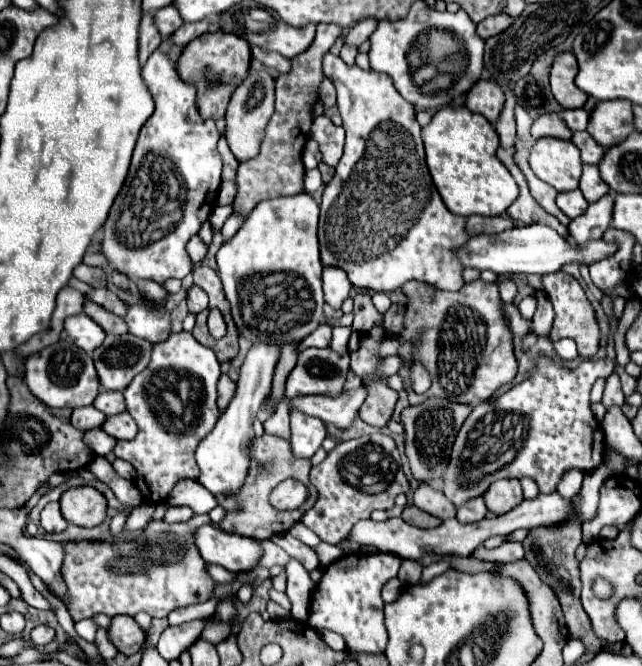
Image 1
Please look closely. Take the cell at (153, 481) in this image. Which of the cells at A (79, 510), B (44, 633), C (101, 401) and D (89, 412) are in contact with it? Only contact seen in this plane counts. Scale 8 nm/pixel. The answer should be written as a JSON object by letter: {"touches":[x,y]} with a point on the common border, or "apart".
{"A":"apart","B":"apart","C":{"touches":[124,401]},"D":"apart"}

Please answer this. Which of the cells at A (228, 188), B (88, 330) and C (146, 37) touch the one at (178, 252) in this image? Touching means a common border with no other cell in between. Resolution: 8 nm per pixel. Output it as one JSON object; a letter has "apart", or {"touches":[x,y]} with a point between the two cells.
{"A":{"touches":[217,191]},"B":"apart","C":{"touches":[149,57]}}

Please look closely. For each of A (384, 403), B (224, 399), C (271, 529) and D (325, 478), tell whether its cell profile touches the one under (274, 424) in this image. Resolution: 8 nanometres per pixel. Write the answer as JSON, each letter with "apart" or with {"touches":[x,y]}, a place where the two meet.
{"A":"apart","B":"apart","C":{"touches":[277,436]},"D":"apart"}

